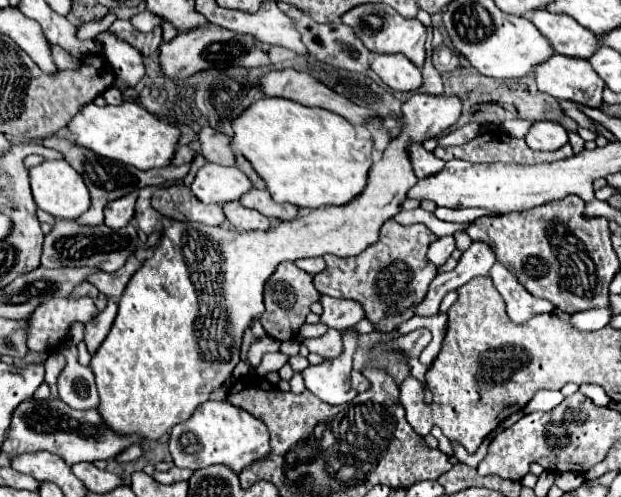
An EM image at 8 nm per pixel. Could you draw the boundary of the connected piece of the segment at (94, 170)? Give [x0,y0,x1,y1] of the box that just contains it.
[42,135,190,225]

